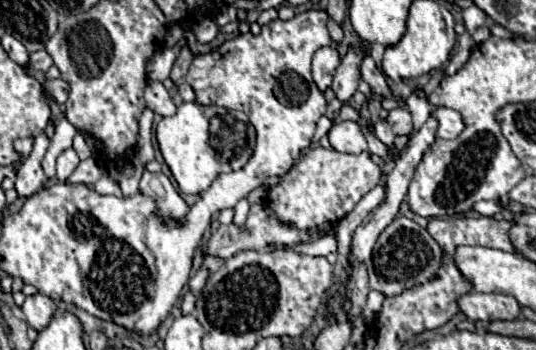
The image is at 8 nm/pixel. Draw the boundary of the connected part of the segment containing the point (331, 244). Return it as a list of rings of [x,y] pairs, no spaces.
[[[325,235],[315,243],[309,245],[297,245],[297,247],[281,247],[281,249],[293,249],[297,253],[305,253],[305,255],[329,255],[333,251],[337,251],[337,239],[335,235]]]

